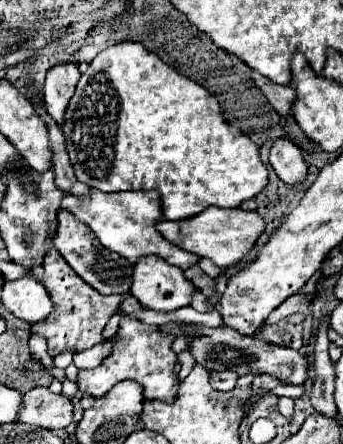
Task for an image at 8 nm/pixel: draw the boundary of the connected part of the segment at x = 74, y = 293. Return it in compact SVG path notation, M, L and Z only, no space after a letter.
M54 247L46 253L42 267L44 267L42 283L44 283L44 287L46 287L50 299L52 299L54 309L46 319L32 325L32 333L38 333L38 335L46 337L48 355L56 357L56 355L60 355L64 351L78 353L78 351L94 347L96 343L102 343L104 341L102 331L104 331L108 319L118 311L120 303L126 297L130 297L130 293L102 295L102 293L94 291L94 287L84 283L82 277L78 277L74 273L74 269L62 259L62 255L58 255L58 251L54 251Z

